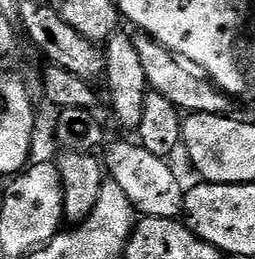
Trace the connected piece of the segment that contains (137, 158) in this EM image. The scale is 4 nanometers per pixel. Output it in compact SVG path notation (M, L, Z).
M116 141L110 145L103 150L102 164L110 180L122 187L137 214L154 219L179 218L184 211L184 192L178 187L165 158L151 154L139 143L131 145L128 141Z

